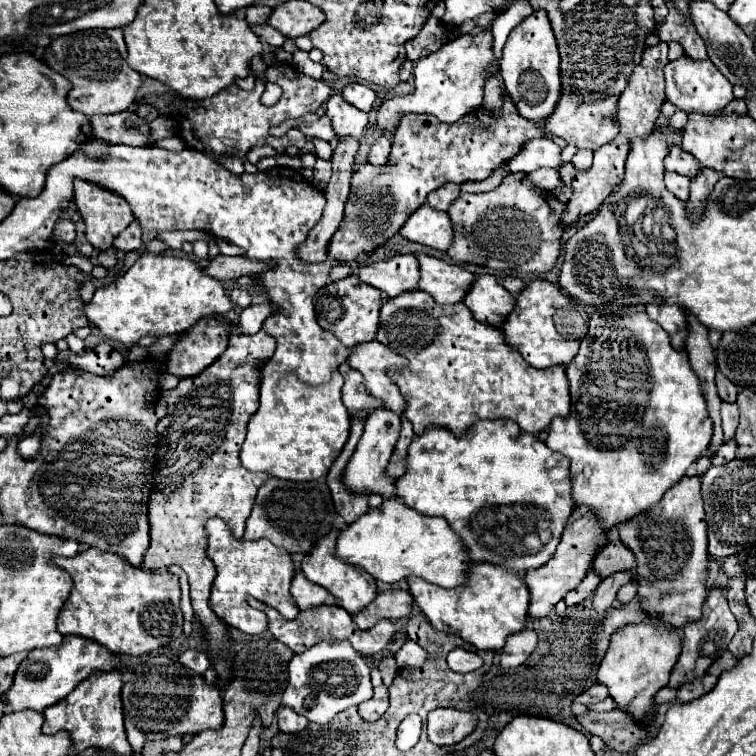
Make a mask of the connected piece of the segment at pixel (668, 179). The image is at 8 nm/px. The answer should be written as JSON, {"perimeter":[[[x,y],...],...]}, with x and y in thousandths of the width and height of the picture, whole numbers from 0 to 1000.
{"perimeter":[[[881,228],[878,230],[878,243],[894,262],[910,265],[910,235],[907,233],[899,233],[894,228]]]}

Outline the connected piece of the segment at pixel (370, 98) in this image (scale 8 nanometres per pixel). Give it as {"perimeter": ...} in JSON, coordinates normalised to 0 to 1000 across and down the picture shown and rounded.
{"perimeter":[[[476,108],[460,111],[460,114],[452,119],[452,124],[455,124],[455,130],[458,130],[463,138],[468,138],[471,143],[476,143],[476,146],[481,146],[481,148],[489,148],[492,135],[495,135],[495,130],[497,130],[495,119],[492,119],[489,114],[484,114],[484,111],[476,111]]]}

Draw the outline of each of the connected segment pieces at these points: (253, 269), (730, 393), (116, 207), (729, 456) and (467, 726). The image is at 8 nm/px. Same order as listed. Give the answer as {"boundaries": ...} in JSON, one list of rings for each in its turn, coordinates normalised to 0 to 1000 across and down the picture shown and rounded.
{"boundaries":[[[[288,336],[286,341],[275,344],[275,352],[267,360],[272,365],[296,373],[296,370],[312,370],[317,365],[336,365],[339,360],[349,360],[352,354],[354,349],[339,349],[336,344],[323,344],[320,339]]],[[[947,492],[947,511],[950,511],[950,521],[955,529],[963,529],[963,532],[974,529],[974,521],[976,521],[974,508],[966,505],[955,492]]],[[[98,235],[98,267],[101,267],[103,283],[114,294],[114,315],[124,323],[124,328],[130,328],[135,333],[143,331],[148,325],[151,315],[177,291],[177,283],[161,259],[156,259],[153,254],[140,251],[124,241],[108,238],[108,235]]],[[[963,582],[952,590],[952,595],[947,598],[947,603],[942,603],[942,616],[955,616],[955,614],[963,614],[971,608],[971,601],[974,601],[974,582]]],[[[598,937],[571,939],[566,944],[566,976],[579,987],[603,984],[616,976],[630,960],[627,944],[614,944]]]]}

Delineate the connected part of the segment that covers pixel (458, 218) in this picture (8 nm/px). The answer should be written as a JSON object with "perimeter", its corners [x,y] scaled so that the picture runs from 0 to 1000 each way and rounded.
{"perimeter":[[[669,230],[664,243],[640,257],[616,257],[608,259],[595,270],[593,286],[601,296],[601,323],[593,328],[593,339],[606,347],[635,349],[651,357],[669,357],[669,360],[725,360],[738,336],[741,336],[741,312],[743,312],[743,283],[749,270],[738,267],[733,257],[722,251],[712,251],[698,241],[696,230]]]}

